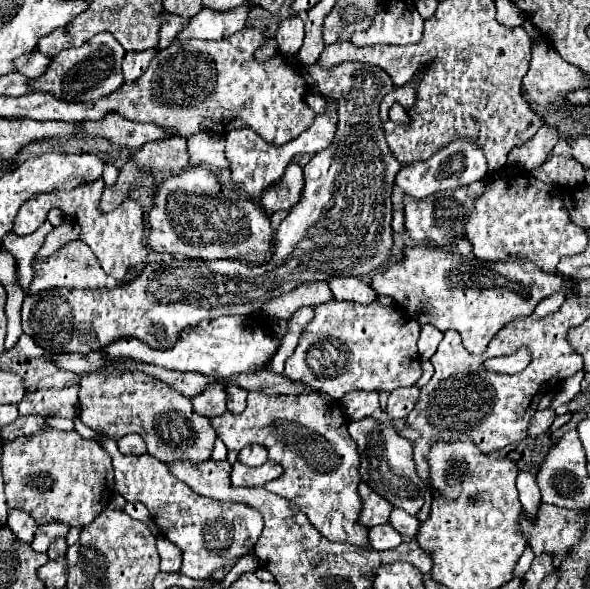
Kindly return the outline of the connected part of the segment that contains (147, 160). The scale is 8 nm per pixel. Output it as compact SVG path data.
M174 135L174 137L168 137L168 139L164 139L164 141L146 143L146 145L144 145L140 151L136 151L136 153L132 155L132 159L122 167L116 185L104 189L102 201L100 201L98 209L104 211L104 213L108 213L108 211L112 211L114 207L118 207L118 205L128 197L130 189L142 179L144 173L156 173L156 171L160 171L160 173L180 173L180 171L184 171L184 169L188 169L188 167L190 167L190 157L188 157L188 147L186 147L186 139L184 139L184 137L176 137L176 135Z

